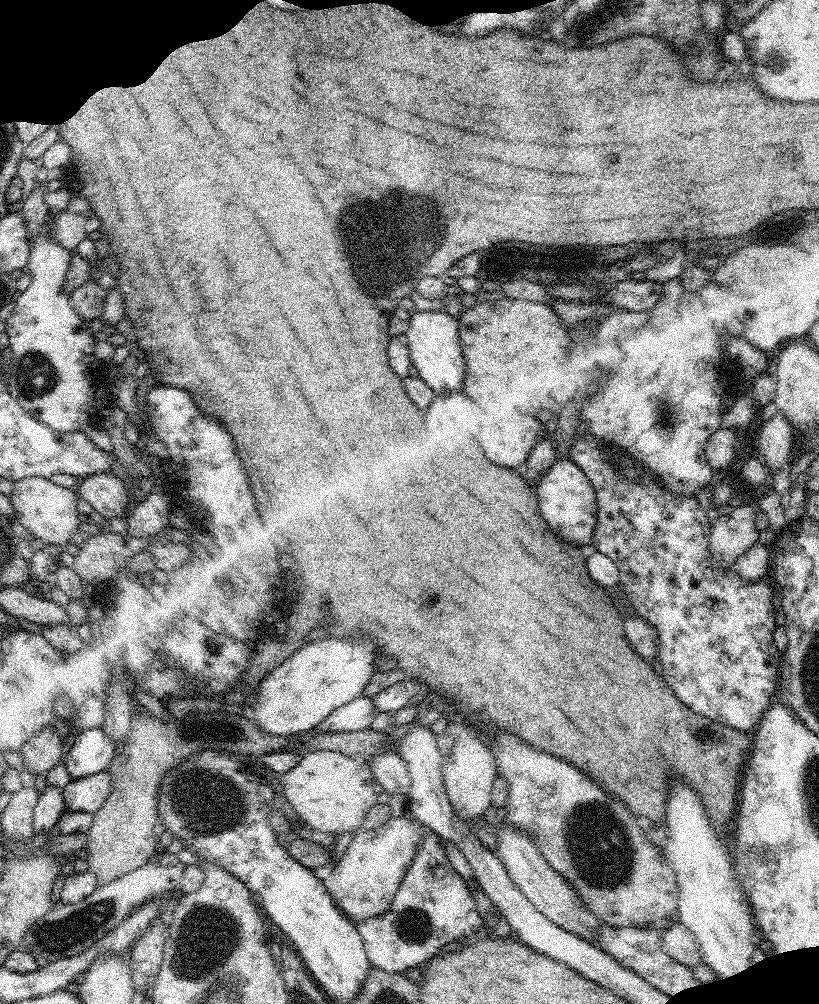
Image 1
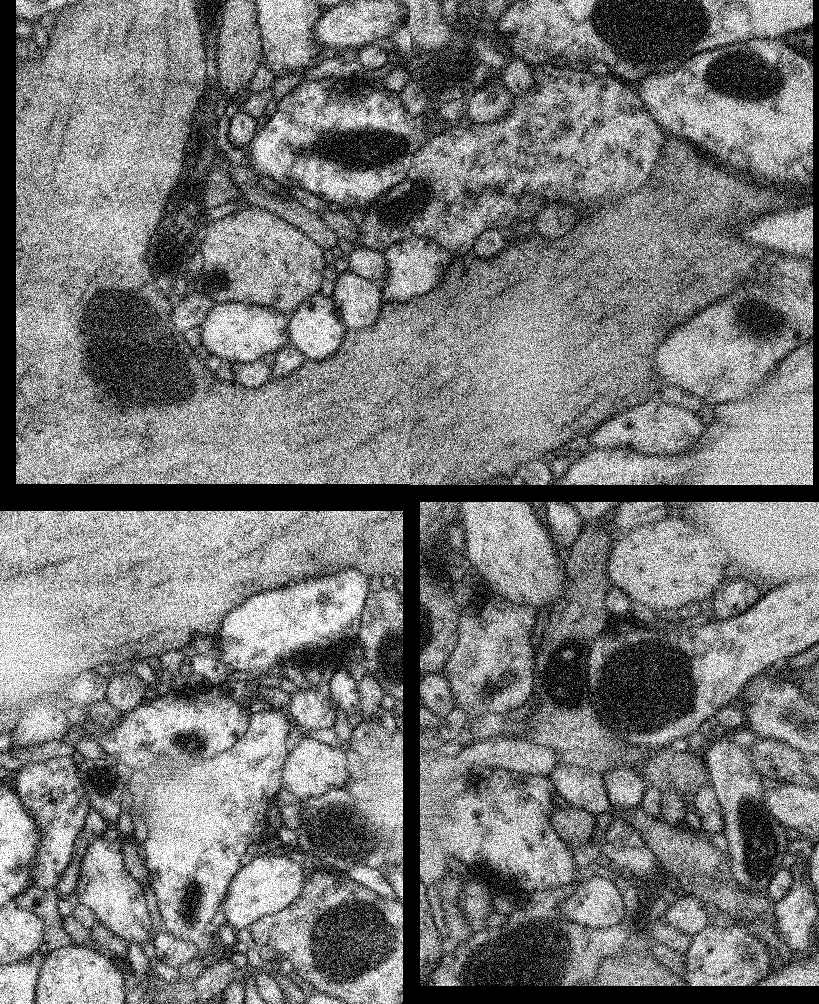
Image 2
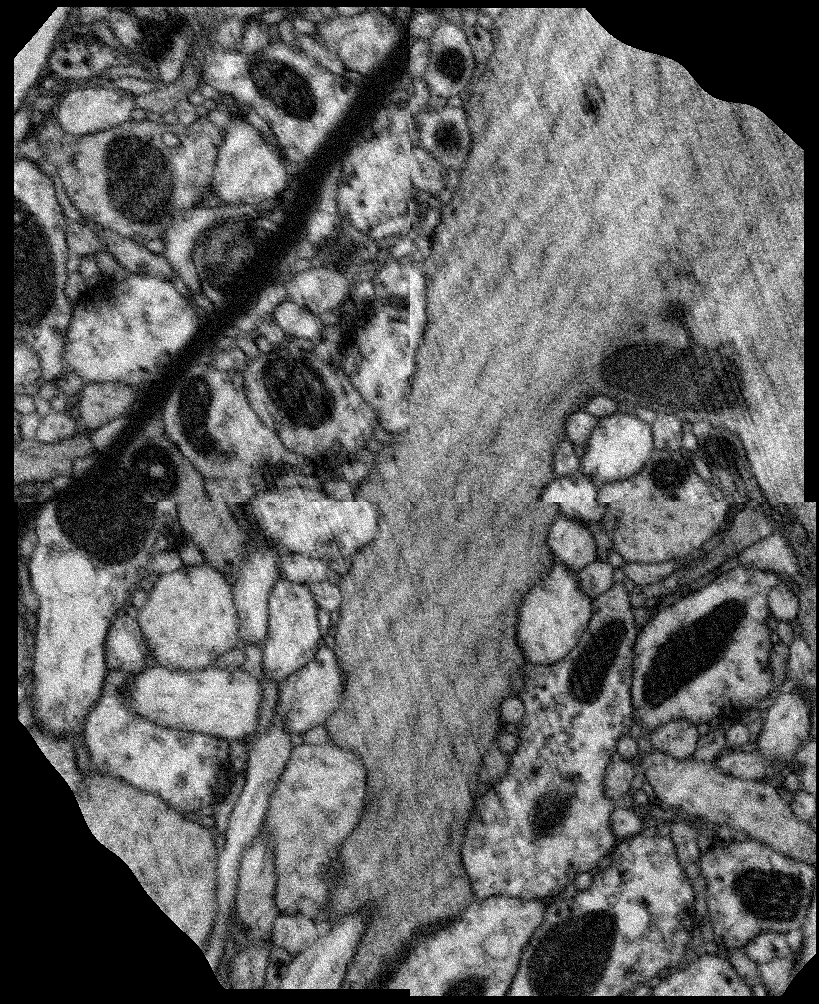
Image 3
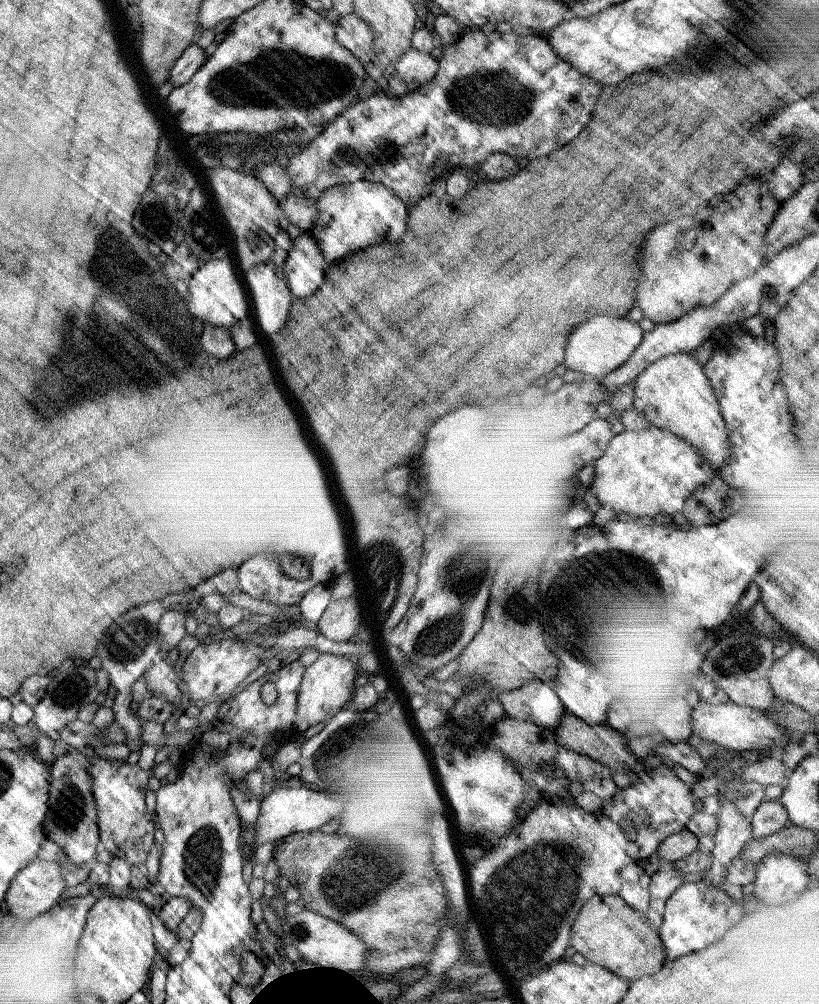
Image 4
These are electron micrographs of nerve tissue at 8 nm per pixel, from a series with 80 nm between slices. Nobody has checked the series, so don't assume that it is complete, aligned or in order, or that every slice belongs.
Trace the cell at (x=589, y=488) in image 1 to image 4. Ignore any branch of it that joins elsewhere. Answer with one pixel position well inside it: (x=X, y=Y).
(x=361, y=214)

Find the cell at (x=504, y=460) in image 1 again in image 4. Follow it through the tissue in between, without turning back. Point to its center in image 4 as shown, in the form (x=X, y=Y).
(x=306, y=267)

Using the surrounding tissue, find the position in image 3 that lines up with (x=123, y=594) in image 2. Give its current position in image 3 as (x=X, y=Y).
(x=505, y=236)

